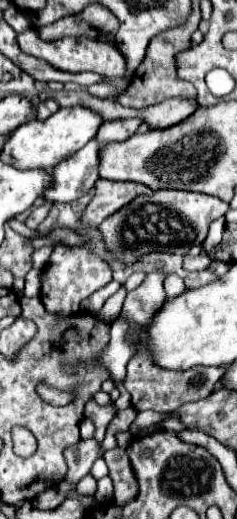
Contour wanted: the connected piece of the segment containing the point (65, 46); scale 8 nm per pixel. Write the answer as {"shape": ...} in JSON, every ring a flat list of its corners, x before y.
{"shape":[[32,31,18,33,16,41,24,53,44,59,62,71,70,71,70,73,92,71,92,73,108,75,108,77,124,77,128,71,124,55,112,41,94,41,94,39,86,39,86,37,62,37,56,41,44,41,44,39,40,39,40,35,36,31,34,33]]}

